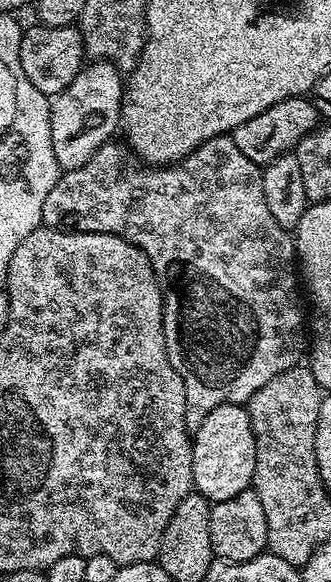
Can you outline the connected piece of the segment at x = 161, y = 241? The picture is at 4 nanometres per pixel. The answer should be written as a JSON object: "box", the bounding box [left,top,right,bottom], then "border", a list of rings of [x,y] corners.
{"box":[42,136,308,428],"border":[[[223,136],[208,140],[204,144],[200,144],[200,148],[196,148],[188,156],[184,156],[179,162],[171,162],[168,166],[157,168],[137,161],[121,141],[106,142],[94,153],[92,160],[88,160],[88,164],[75,170],[67,170],[59,177],[52,192],[48,192],[48,200],[44,200],[42,225],[53,226],[59,230],[72,230],[80,234],[96,232],[97,234],[120,236],[131,242],[136,248],[140,248],[140,252],[144,252],[144,256],[148,256],[162,293],[162,319],[164,320],[164,340],[166,341],[168,360],[172,364],[172,368],[176,368],[180,380],[184,380],[187,427],[196,428],[206,419],[208,412],[212,412],[218,406],[249,402],[250,397],[257,390],[264,388],[264,384],[268,384],[268,380],[272,380],[272,376],[299,365],[303,361],[304,351],[308,346],[308,322],[302,319],[304,298],[300,293],[300,278],[296,273],[294,240],[291,231],[276,222],[271,209],[268,208],[268,200],[264,200],[262,170],[255,162],[248,160],[248,156],[244,156],[244,152],[240,152],[240,148],[236,148],[233,137]]]}

